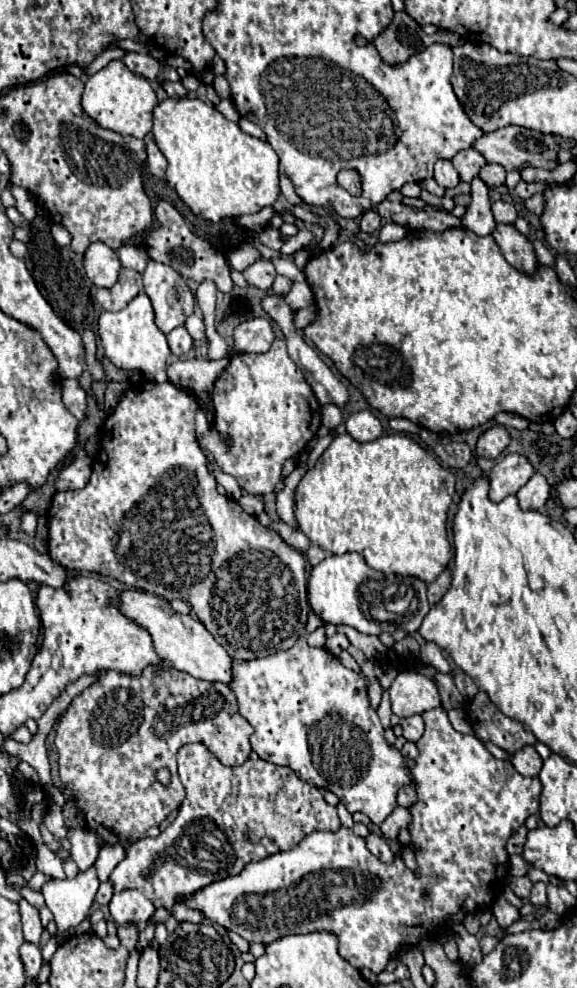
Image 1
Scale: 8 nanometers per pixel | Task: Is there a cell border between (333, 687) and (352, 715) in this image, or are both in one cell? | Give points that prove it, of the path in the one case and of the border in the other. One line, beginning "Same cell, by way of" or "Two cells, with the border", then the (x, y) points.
Same cell, by way of (346, 701)

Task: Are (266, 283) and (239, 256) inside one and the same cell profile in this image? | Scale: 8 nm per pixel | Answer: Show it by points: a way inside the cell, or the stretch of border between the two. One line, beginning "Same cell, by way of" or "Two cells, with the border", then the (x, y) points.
Two cells, with the border (242, 272), (246, 270), (248, 266), (254, 264), (254, 262), (256, 262), (256, 260), (259, 260), (261, 257)

